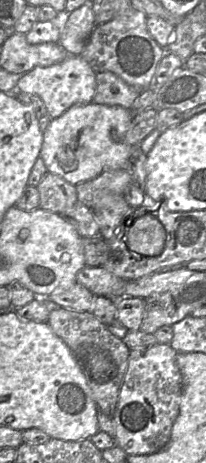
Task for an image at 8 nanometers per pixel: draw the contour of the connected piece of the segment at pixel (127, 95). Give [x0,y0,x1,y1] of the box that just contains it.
[93,72,140,109]

